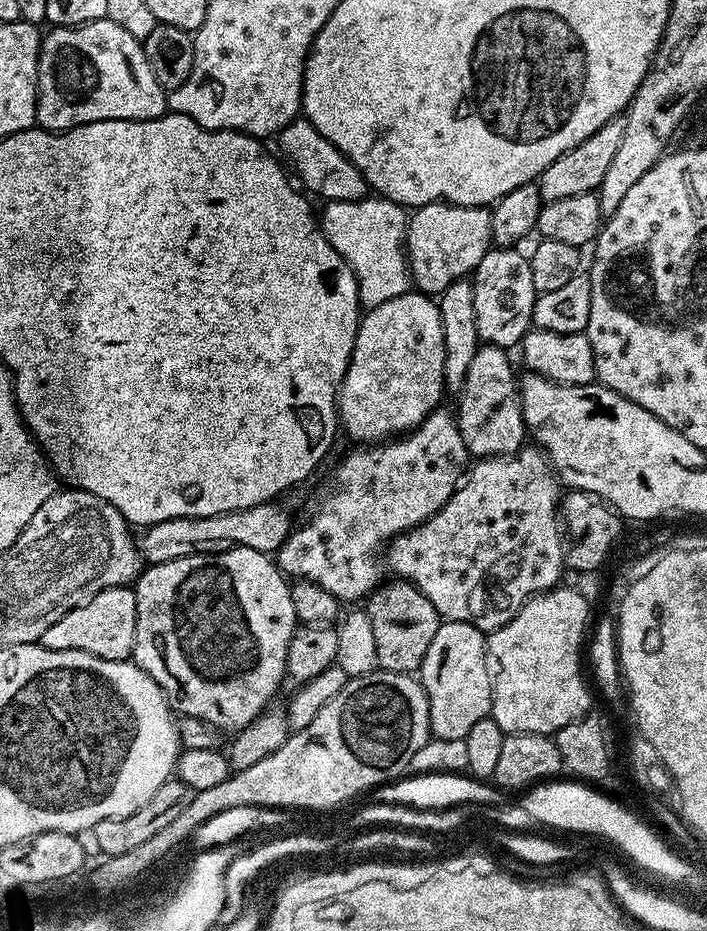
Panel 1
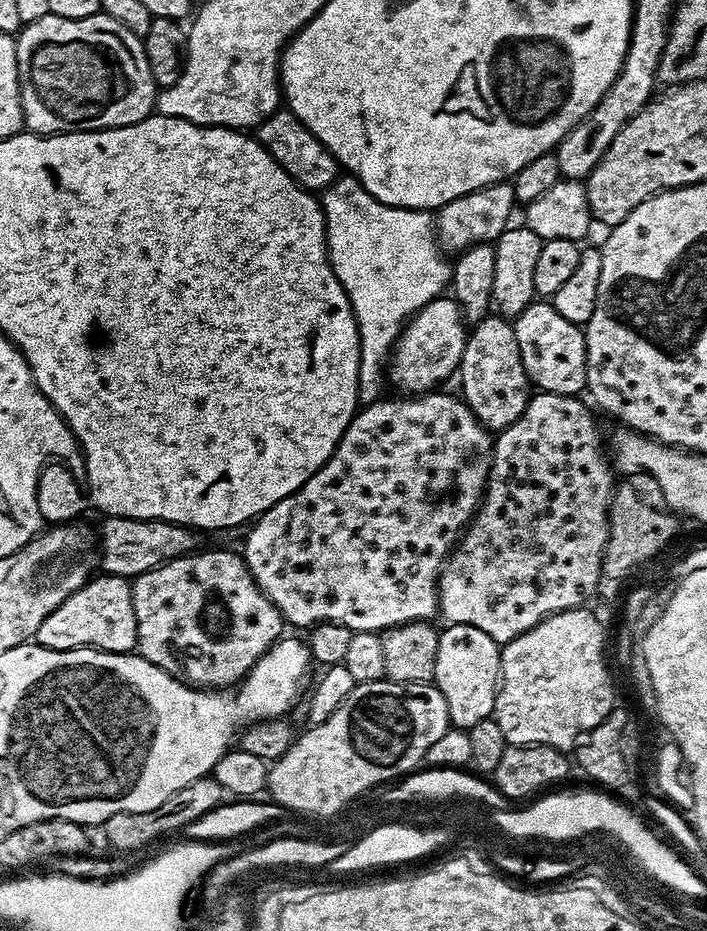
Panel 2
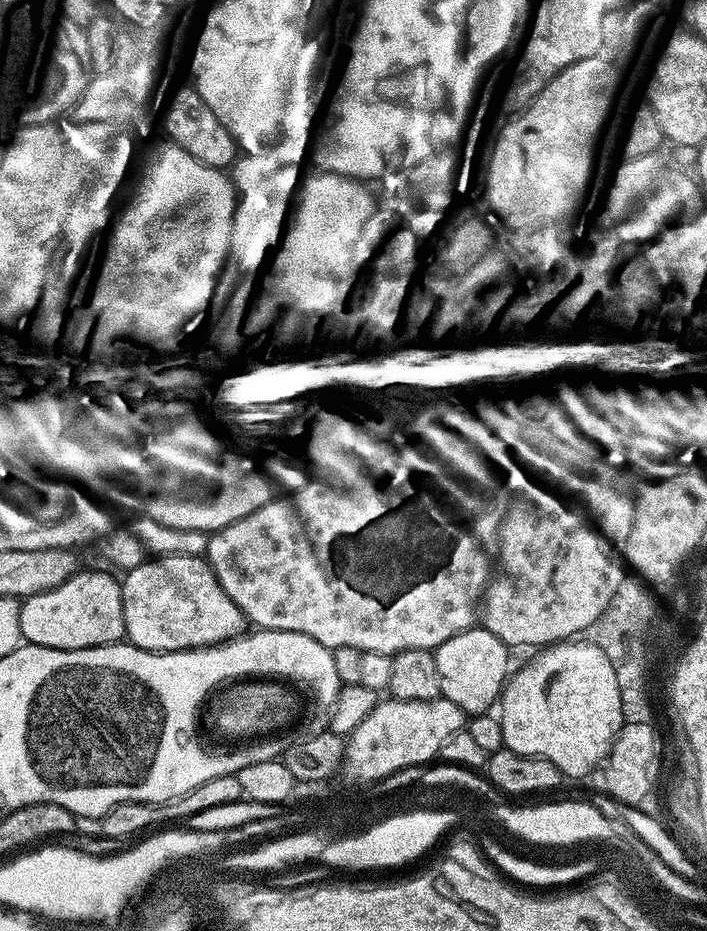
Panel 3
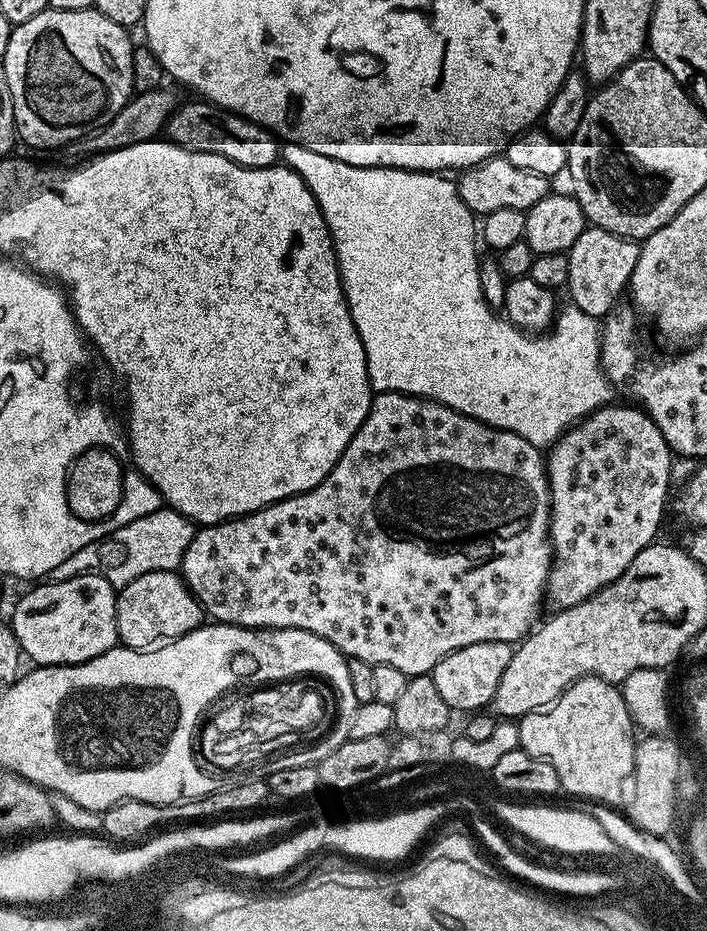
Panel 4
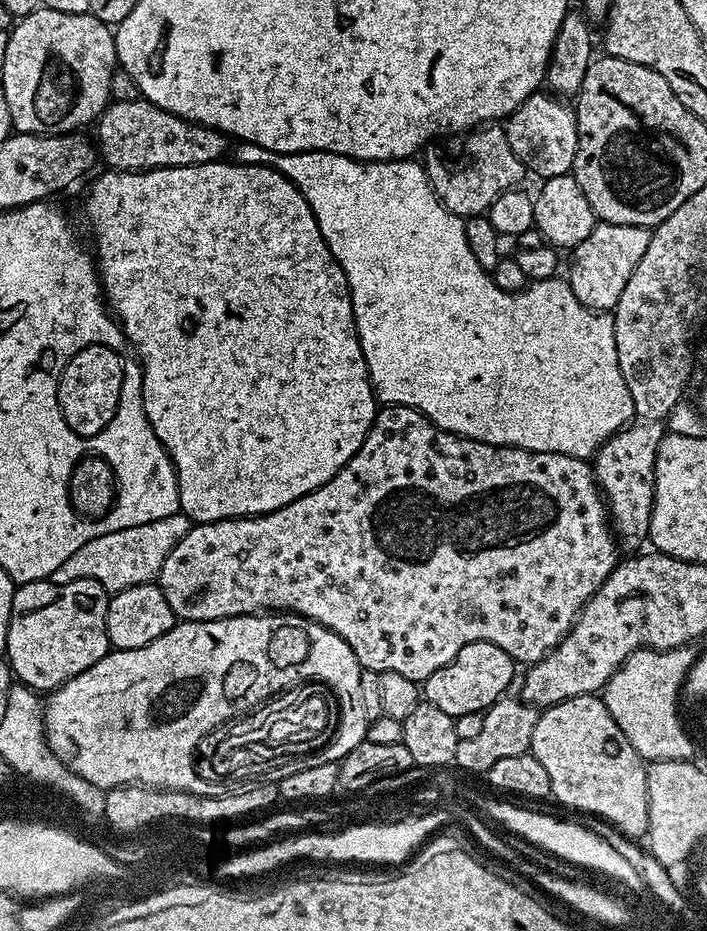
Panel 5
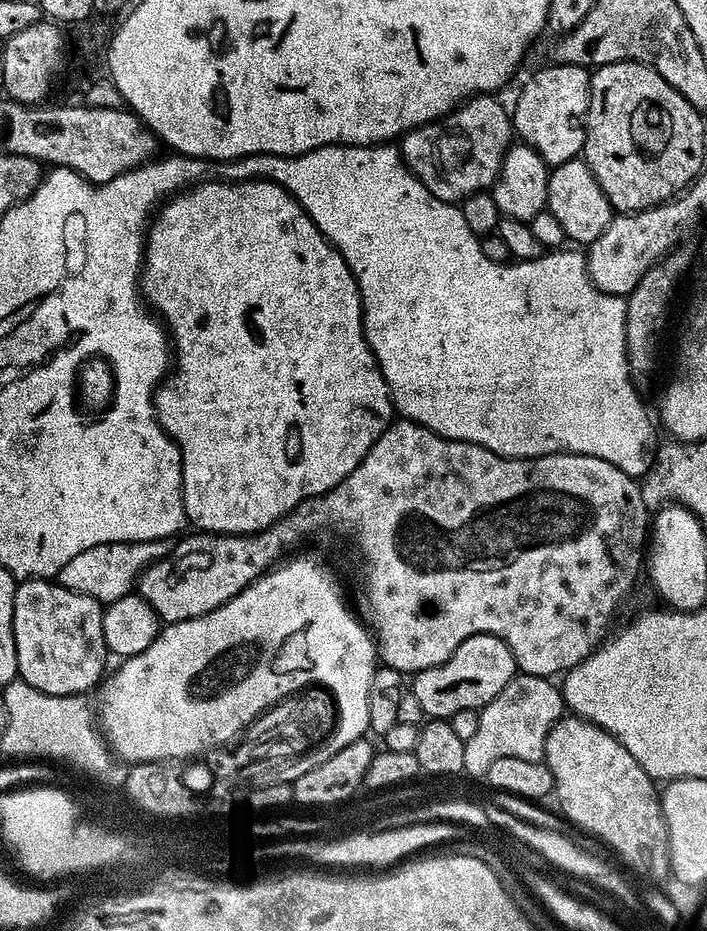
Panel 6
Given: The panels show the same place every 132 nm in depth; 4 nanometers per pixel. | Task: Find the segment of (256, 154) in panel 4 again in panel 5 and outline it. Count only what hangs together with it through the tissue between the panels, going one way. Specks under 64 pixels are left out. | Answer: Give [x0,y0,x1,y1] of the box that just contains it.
[94,98,230,172]

